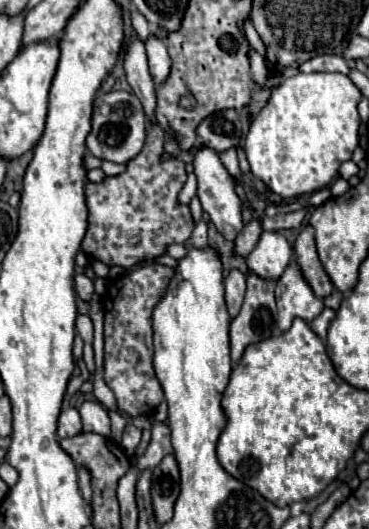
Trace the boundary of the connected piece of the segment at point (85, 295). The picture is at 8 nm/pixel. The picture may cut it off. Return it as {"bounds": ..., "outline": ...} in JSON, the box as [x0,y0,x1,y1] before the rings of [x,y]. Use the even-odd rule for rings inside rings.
{"bounds":[75,274,93,302],"outline":[[[85,274],[75,276],[75,292],[83,302],[89,302],[93,296],[93,282]]]}

